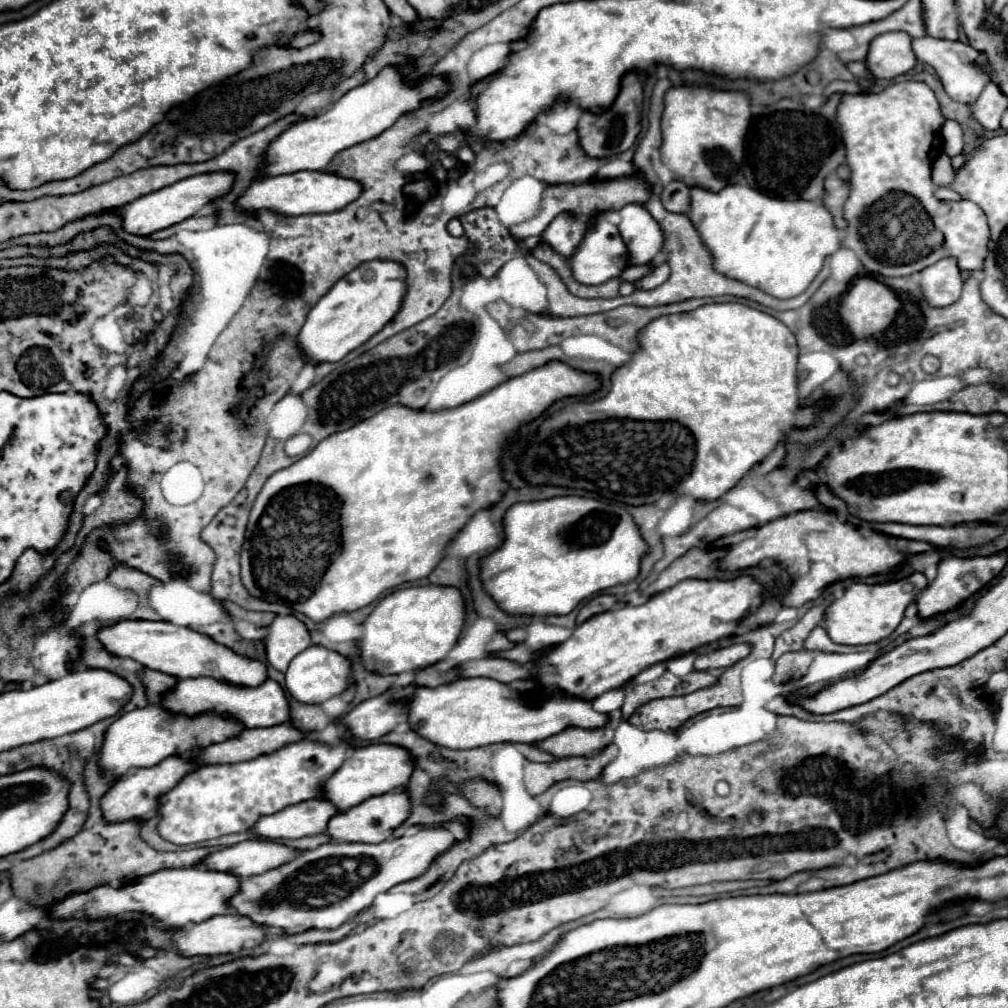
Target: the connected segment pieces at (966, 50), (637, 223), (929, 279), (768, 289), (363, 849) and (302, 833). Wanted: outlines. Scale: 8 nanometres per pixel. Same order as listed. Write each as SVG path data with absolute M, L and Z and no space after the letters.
M926 35L926 37L914 39L912 49L916 51L916 57L922 63L926 63L926 65L936 69L946 93L958 103L974 105L976 99L980 97L980 93L984 91L984 87L990 83L990 73L982 65L976 63L980 53L976 49L972 49L970 45L966 45L966 43L960 43L960 41L948 43L944 39L928 39L928 35Z
M632 203L620 209L618 231L626 245L630 265L650 263L662 249L664 235L660 235L660 227L656 227L656 221L642 205Z
M942 259L936 265L916 273L914 279L918 281L920 291L930 307L948 307L956 303L964 285L956 259Z
M748 185L724 187L720 193L690 189L688 219L710 251L714 269L772 297L790 299L806 291L824 259L840 249L840 231L820 201L786 201L762 195Z
M462 819L434 829L420 829L416 835L398 837L392 841L370 843L324 843L312 851L302 851L292 861L270 869L262 875L238 879L238 891L228 905L240 917L252 919L266 929L290 931L296 927L334 931L342 927L352 915L370 907L378 893L390 887L420 877L434 857L446 851L452 841L466 835Z
M308 799L296 805L290 805L274 815L264 815L260 817L254 827L250 829L256 837L260 839L300 839L300 837L308 837L308 835L320 835L324 833L324 823L328 823L328 819L332 815L336 815L338 811L332 811L332 803L324 803L324 799Z

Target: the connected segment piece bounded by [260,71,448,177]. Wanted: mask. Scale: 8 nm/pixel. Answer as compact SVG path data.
M380 71L372 83L364 83L364 87L356 87L356 91L348 91L348 95L340 97L330 109L324 113L298 121L282 131L264 151L264 159L260 165L260 177L286 175L296 171L324 171L336 153L348 149L356 143L372 139L392 127L396 119L408 111L420 107L424 99L442 97L448 91L448 83L442 77L428 77L416 87L402 81L398 71Z

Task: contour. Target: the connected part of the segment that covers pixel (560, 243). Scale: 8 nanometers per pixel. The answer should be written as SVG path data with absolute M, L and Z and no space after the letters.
M554 219L542 233L540 241L568 259L568 255L572 255L572 247L580 243L580 235L584 235L584 227L588 227L588 223L592 223L592 219L584 219L584 223L576 223L576 219Z

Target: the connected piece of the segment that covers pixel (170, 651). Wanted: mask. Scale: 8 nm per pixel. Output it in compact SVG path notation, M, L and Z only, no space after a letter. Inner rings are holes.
M126 619L126 621L118 621L116 625L102 627L98 631L98 639L110 655L130 657L144 667L164 671L168 675L174 675L176 679L206 675L226 683L240 683L246 687L256 687L256 683L264 683L264 679L268 679L262 661L236 655L228 647L212 641L210 637L192 631L190 627L176 627L174 623Z

